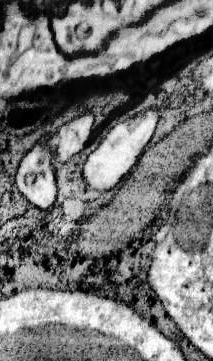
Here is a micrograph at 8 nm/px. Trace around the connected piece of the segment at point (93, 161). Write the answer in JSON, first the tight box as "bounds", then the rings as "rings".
{"bounds":[83,110,159,192],"rings":[[[145,110],[125,122],[119,122],[117,126],[113,126],[109,130],[109,134],[103,138],[103,142],[97,146],[97,150],[91,152],[87,162],[83,164],[83,182],[97,192],[113,190],[127,176],[127,172],[137,164],[137,158],[143,154],[145,146],[149,144],[151,136],[155,132],[157,120],[159,120],[157,110]]]}

